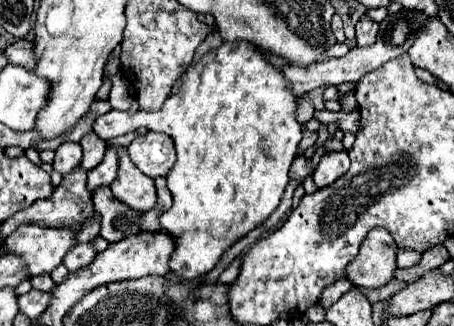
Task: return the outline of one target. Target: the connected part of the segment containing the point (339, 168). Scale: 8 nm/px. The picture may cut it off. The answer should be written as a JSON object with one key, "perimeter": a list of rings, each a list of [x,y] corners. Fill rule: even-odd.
{"perimeter":[[[345,150],[341,152],[325,152],[321,156],[321,162],[317,170],[313,172],[313,180],[317,188],[325,188],[333,184],[337,178],[341,178],[349,170],[349,156]]]}

